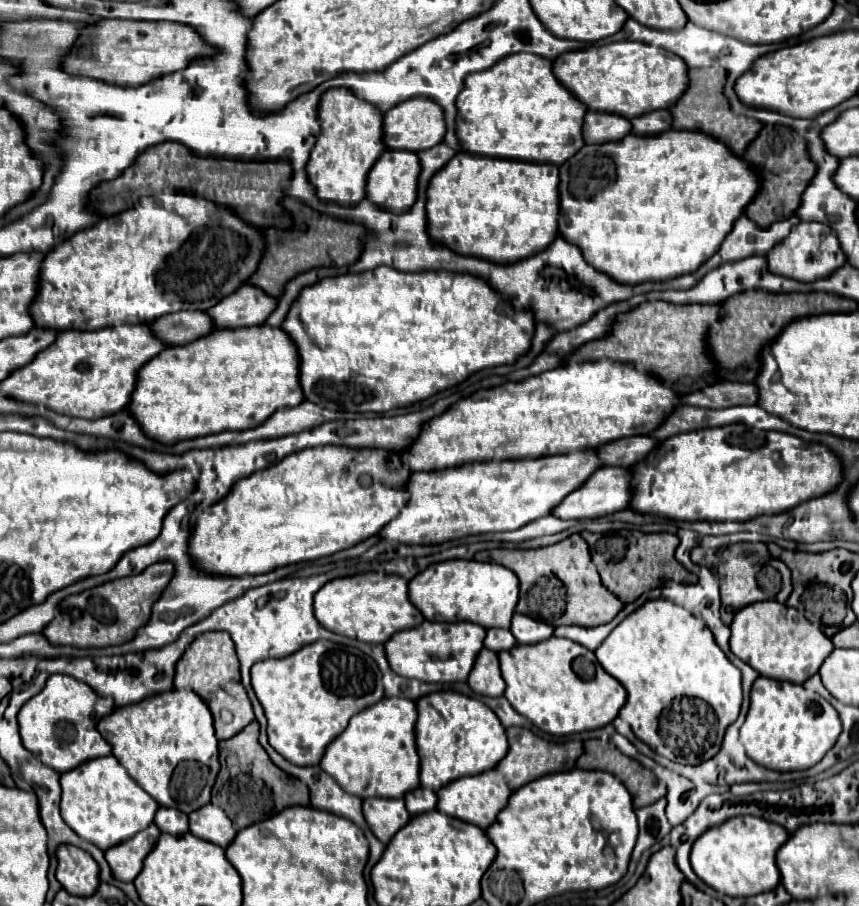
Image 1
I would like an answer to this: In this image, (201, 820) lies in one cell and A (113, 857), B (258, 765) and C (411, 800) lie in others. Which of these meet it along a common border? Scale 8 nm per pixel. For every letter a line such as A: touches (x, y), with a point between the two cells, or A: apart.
A: apart
B: touches (226, 813)
C: apart

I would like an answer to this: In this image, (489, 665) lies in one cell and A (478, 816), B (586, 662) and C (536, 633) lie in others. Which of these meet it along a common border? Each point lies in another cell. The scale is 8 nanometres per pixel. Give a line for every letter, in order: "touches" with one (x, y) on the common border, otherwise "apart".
A: apart
B: touches (501, 674)
C: apart

